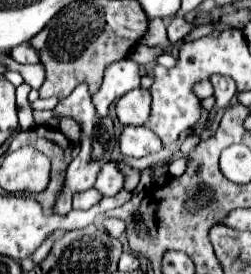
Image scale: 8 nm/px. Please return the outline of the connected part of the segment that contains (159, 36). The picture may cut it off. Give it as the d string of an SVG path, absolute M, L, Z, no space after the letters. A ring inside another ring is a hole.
M153 19L149 21L149 31L147 31L147 39L143 39L141 45L149 45L149 47L163 47L167 49L169 47L169 41L167 41L167 29L165 29L165 23L161 19Z

